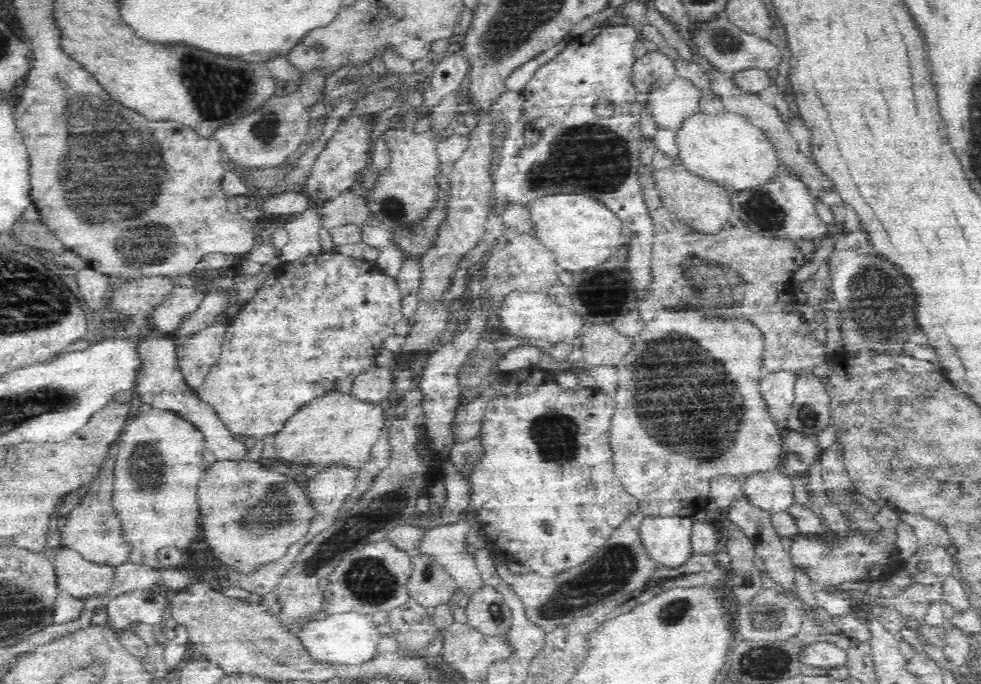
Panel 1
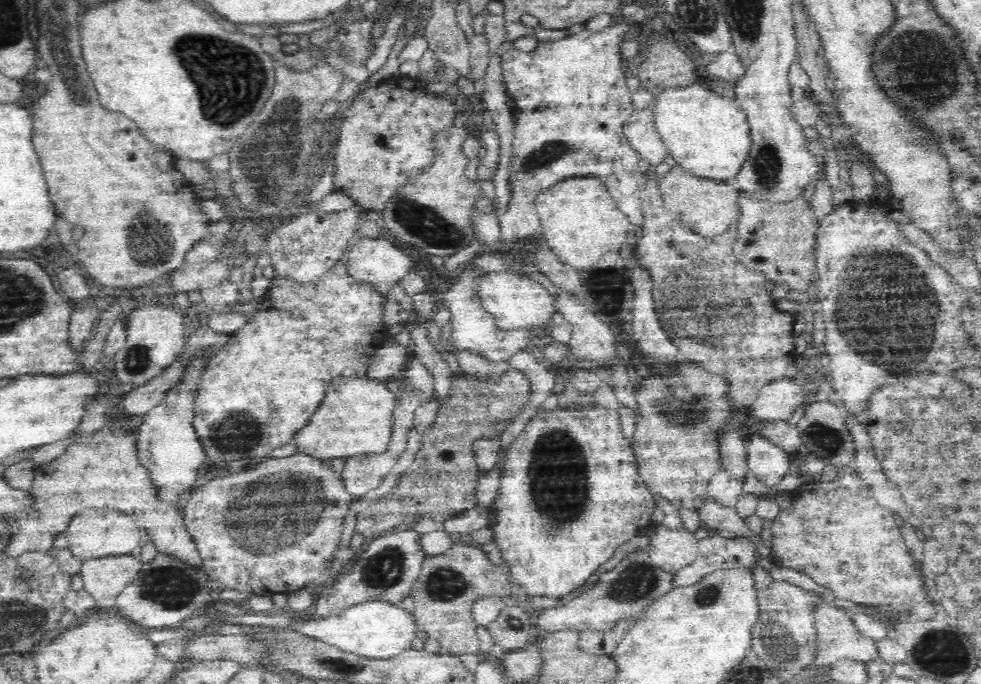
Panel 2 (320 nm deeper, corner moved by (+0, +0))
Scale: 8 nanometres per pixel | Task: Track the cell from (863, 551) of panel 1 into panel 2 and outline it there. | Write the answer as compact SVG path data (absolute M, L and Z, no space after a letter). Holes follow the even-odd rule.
M853 464L846 465L845 467L838 468L838 480L836 482L817 482L811 484L804 484L801 488L798 489L797 498L791 502L790 506L787 509L781 509L778 516L772 521L771 530L772 530L772 549L774 549L774 557L777 562L781 562L784 566L795 568L798 572L804 572L808 574L810 578L819 584L824 586L827 589L830 589L836 596L836 598L841 600L847 600L856 604L864 606L872 606L879 612L881 616L887 619L889 622L894 622L899 620L900 614L902 612L910 612L912 618L920 619L934 619L935 610L931 604L931 599L926 593L927 588L924 587L924 581L921 580L922 573L915 568L915 562L913 561L912 555L909 553L909 548L905 543L904 537L900 532L900 525L896 524L896 518L890 510L884 510L878 506L878 502L872 494L871 488L860 479L857 470Z

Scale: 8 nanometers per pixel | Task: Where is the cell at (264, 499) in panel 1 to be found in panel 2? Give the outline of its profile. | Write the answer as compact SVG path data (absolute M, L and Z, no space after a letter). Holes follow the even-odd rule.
M304 453L274 458L268 456L254 461L256 468L243 472L216 476L198 486L181 506L190 536L194 539L209 580L222 582L226 589L248 594L287 593L301 590L310 584L332 582L339 572L330 571L331 558L340 544L343 518L350 503L355 500L344 491L341 474L334 472L328 460Z

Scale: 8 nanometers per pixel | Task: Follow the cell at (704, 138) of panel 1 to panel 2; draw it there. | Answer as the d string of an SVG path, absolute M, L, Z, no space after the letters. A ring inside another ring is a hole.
M702 81L684 88L668 87L662 95L656 96L654 121L669 154L692 176L722 181L736 178L750 156L752 129L744 110Z

